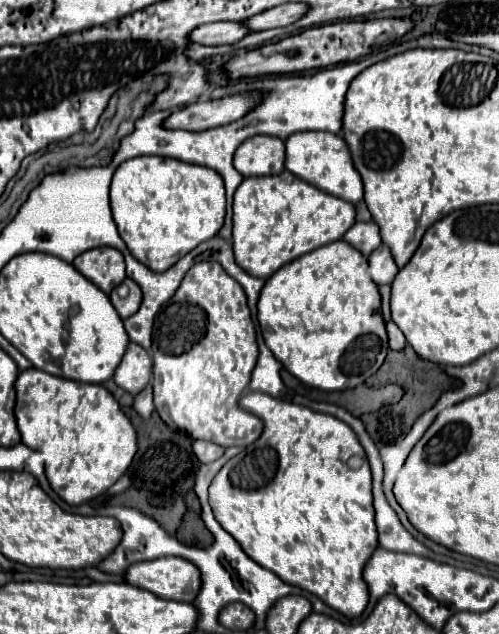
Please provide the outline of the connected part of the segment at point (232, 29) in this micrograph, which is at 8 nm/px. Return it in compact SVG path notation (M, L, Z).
M209 23L209 25L199 25L197 29L191 31L189 41L199 43L199 45L227 45L227 43L237 43L243 39L249 31L241 27L241 23Z

